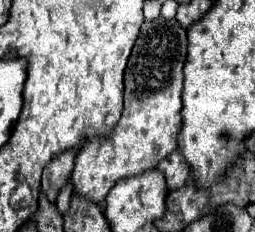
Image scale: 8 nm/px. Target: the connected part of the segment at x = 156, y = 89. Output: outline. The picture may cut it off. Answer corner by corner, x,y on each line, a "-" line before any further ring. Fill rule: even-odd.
177,20
143,22
129,64
125,68
125,106
119,124
109,138
89,140
77,154
71,172
73,194
97,204
105,202
109,190
121,178
137,176
155,168
169,152
177,148
177,132
181,128
181,88
183,64
187,56
187,32

